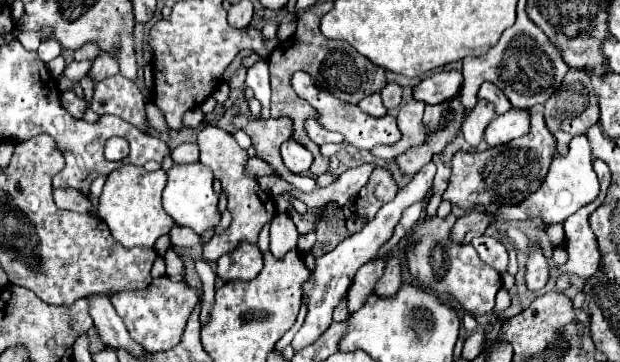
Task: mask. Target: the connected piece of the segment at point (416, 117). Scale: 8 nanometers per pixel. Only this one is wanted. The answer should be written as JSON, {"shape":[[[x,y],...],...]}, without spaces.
{"shape":[[[411,100],[407,106],[403,106],[397,116],[403,138],[393,146],[379,146],[379,148],[371,150],[371,154],[389,160],[389,158],[397,158],[411,146],[421,146],[423,142],[427,142],[427,128],[423,126],[423,110],[425,110],[425,104],[415,102],[415,100]]]}

